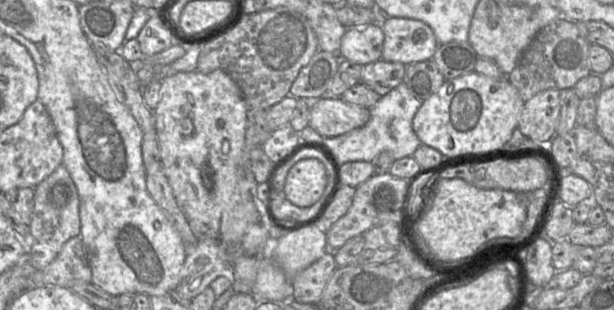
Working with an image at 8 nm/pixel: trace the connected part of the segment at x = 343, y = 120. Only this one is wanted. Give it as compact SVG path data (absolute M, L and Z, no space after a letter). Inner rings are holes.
M323 96L310 108L309 126L322 137L336 137L364 126L369 119L368 108Z

